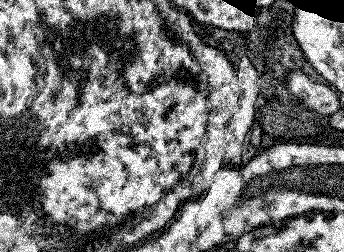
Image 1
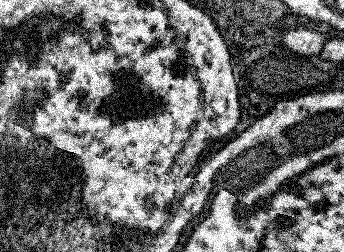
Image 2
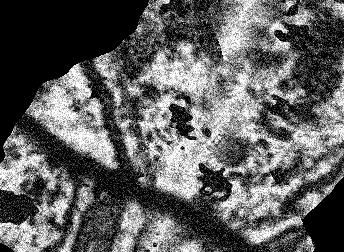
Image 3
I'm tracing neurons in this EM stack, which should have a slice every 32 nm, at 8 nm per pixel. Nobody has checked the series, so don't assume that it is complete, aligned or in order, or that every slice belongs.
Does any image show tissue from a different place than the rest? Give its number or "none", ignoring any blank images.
none

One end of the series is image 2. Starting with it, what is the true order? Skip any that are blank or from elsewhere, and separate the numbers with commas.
2, 3, 1

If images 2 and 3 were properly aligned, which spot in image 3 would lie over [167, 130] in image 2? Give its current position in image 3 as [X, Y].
[167, 164]

